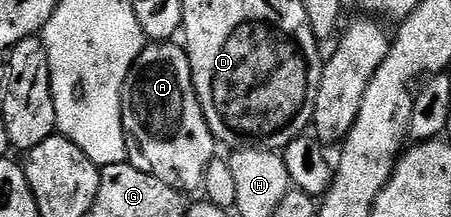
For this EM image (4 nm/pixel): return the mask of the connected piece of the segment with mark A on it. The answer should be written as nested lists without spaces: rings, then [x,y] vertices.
[[[151,42],[144,47],[125,78],[121,114],[129,163],[191,194],[194,188],[196,191],[203,187],[205,170],[217,156],[217,141],[209,130],[209,122],[205,122],[201,102],[195,93],[189,58],[176,44]]]

